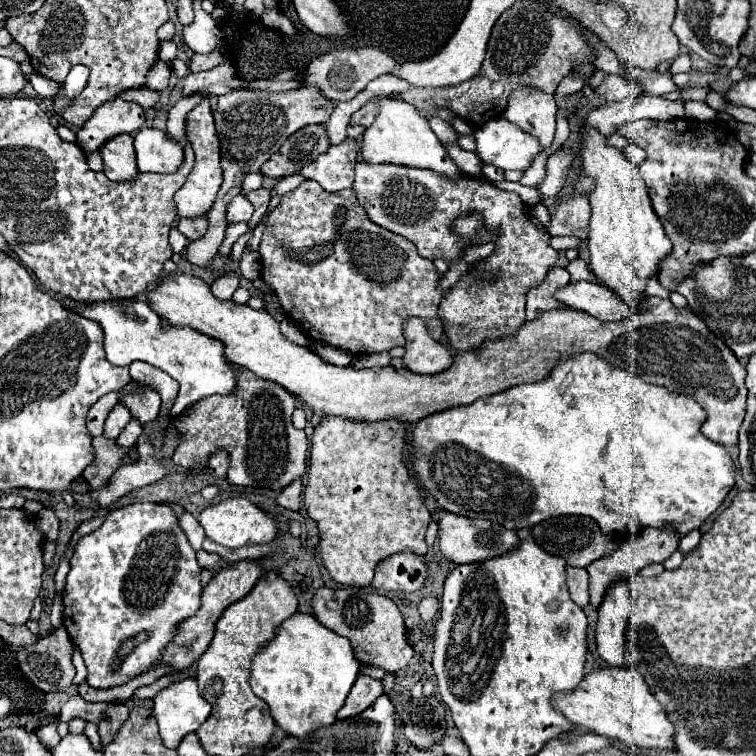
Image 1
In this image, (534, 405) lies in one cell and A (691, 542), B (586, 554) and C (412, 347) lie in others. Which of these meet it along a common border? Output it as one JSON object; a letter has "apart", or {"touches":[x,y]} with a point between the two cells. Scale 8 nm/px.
{"A":{"touches":[689,533]},"B":{"touches":[575,515]},"C":"apart"}

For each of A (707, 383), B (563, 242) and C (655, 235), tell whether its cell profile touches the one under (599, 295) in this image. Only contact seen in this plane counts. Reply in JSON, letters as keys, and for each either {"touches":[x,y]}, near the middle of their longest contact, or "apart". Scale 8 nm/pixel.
{"A":{"touches":[596,316]},"B":"apart","C":{"touches":[615,294]}}

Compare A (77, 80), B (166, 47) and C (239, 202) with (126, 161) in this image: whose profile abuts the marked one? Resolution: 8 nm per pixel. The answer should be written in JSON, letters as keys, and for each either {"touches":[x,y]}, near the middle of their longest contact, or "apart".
{"A":"apart","B":"apart","C":"apart"}

